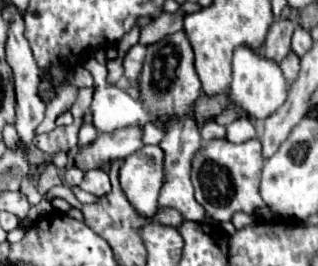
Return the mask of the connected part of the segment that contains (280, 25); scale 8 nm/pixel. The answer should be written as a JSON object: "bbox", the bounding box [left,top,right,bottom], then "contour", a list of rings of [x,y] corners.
{"bbox":[264,20,294,62],"contour":[[[274,20],[264,42],[264,54],[268,58],[274,58],[280,62],[288,52],[290,52],[290,38],[294,32],[294,22],[292,20]]]}

